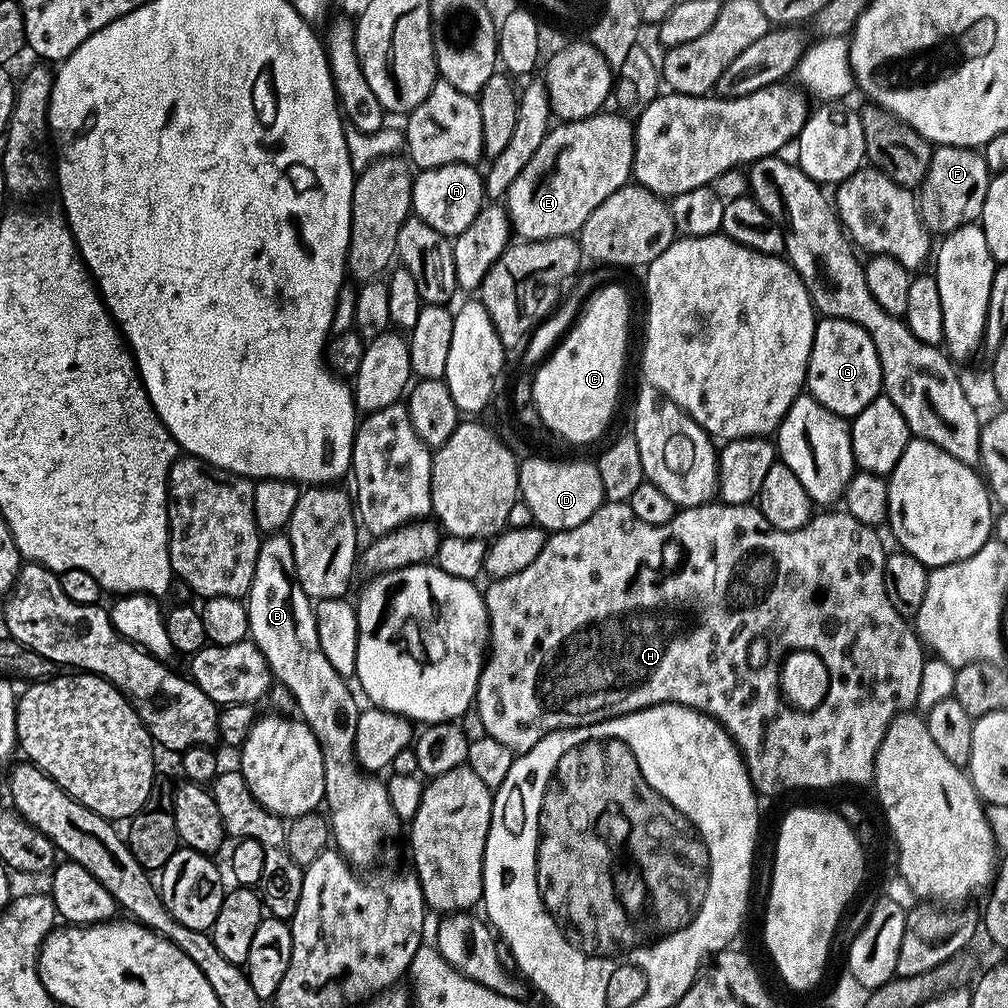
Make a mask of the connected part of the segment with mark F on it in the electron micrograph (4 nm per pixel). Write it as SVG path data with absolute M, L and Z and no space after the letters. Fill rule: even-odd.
M949 144L939 145L930 158L924 181L918 186L920 217L929 233L953 232L958 230L958 226L977 223L992 178L993 173L989 172L986 166L983 151Z

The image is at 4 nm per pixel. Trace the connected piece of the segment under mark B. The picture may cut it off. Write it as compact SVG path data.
M271 533L261 539L258 558L255 560L254 578L246 597L248 609L248 631L252 642L259 646L266 658L268 668L275 681L286 686L294 696L300 710L299 719L310 726L318 746L322 750L322 770L324 771L324 804L326 815L332 826L332 839L335 851L339 852L353 869L368 870L371 864L380 860L384 847L402 832L402 822L390 806L390 794L387 783L371 772L365 772L354 754L354 730L358 730L358 718L361 705L350 690L349 681L338 674L334 666L326 659L318 639L315 605L311 597L302 590L295 580L294 550L292 539L287 533Z

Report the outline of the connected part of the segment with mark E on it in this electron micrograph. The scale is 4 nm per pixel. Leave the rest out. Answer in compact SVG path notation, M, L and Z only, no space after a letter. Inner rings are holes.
M601 110L590 118L565 120L549 127L542 146L534 150L534 158L530 158L522 174L518 174L514 182L510 182L510 190L506 197L506 211L513 233L521 241L549 240L579 233L590 214L593 214L610 194L614 194L624 184L629 183L635 145L636 134L633 121L623 116L615 116L613 112Z

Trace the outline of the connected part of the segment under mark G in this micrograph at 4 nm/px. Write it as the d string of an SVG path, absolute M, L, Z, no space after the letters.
M829 316L821 319L814 330L814 342L808 363L807 391L826 410L853 418L881 395L880 359L870 334L849 320Z

